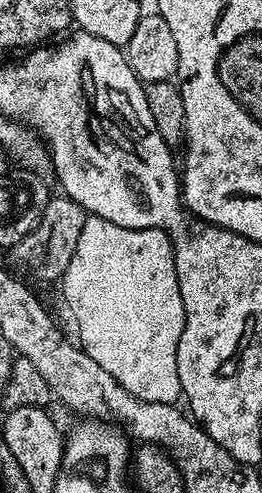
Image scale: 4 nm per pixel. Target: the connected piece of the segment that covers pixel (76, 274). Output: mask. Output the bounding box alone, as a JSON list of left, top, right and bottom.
[61,215,185,404]

